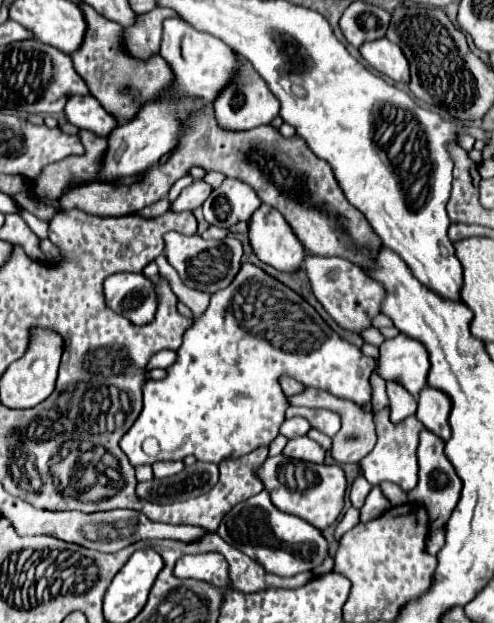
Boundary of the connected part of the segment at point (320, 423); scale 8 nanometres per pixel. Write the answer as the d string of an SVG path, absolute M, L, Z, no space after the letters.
M289 407L285 413L287 419L291 417L305 417L313 429L333 437L341 429L341 417L329 409L309 409L309 407Z

